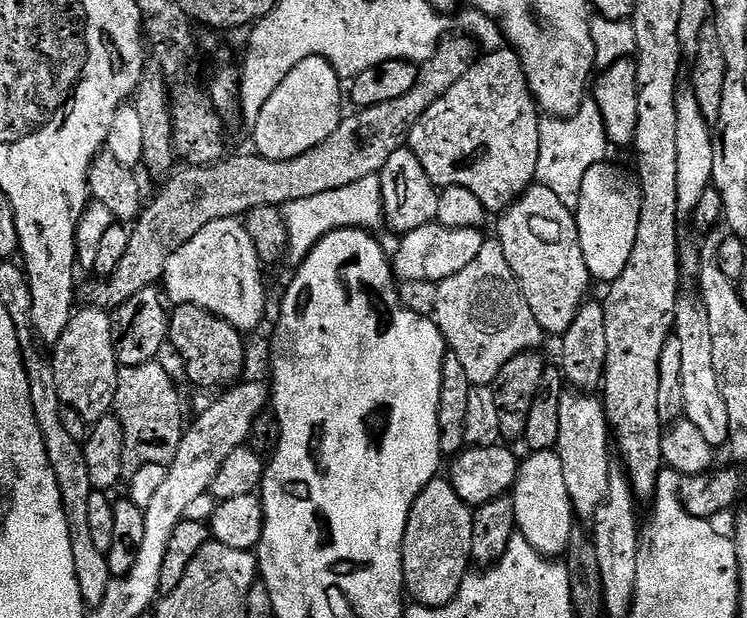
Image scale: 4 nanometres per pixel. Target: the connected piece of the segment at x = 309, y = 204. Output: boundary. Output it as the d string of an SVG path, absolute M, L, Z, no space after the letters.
M379 175L362 178L362 182L350 182L350 186L342 186L342 190L326 190L326 194L314 194L314 198L298 198L298 202L283 205L282 211L288 231L286 256L296 266L308 257L310 250L314 250L318 242L322 242L322 238L326 238L326 234L343 228L363 228L364 231L371 232L389 258L396 256L400 249L401 233L393 232L384 218Z

